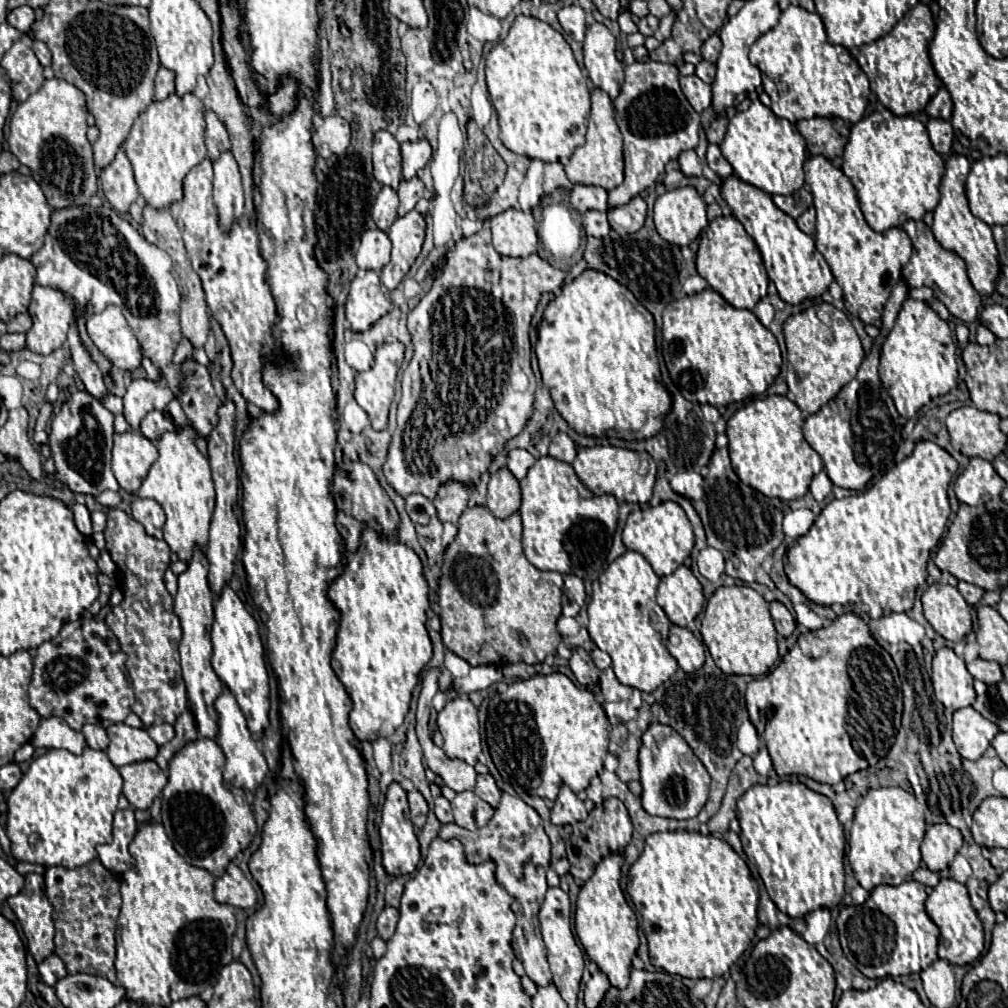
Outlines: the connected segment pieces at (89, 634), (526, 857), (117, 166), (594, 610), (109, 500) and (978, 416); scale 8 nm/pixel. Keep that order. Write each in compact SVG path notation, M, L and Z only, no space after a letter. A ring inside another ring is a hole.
M79 619L67 623L55 639L37 647L33 665L29 705L41 719L63 717L71 729L81 731L87 723L109 729L123 723L131 713L135 695L125 673L125 653L103 621Z
M503 791L501 803L499 803L499 807L495 809L495 815L491 817L491 821L485 827L481 827L477 831L469 831L469 829L463 829L463 827L455 825L455 823L449 823L449 825L441 827L439 837L443 841L449 841L449 839L461 841L463 847L465 847L465 855L471 863L483 863L487 859L495 861L497 881L515 899L513 901L513 911L517 915L517 925L515 925L515 931L513 931L515 957L523 963L527 977L537 987L549 987L551 985L551 971L549 971L547 957L545 957L545 943L541 939L537 913L539 913L539 907L541 907L545 891L547 891L545 871L549 867L551 843L549 843L549 837L543 831L541 817L537 815L537 811L533 807L529 807L523 799L513 797L513 795Z
M119 149L115 161L109 167L105 167L105 171L101 171L101 185L111 207L121 215L129 213L131 203L139 195L137 195L137 185L133 179L133 169L123 149Z
M627 551L625 555L617 557L605 573L601 573L587 605L587 631L593 643L611 655L611 667L619 683L643 693L653 693L661 683L669 681L679 667L667 651L667 635L671 623L655 601L659 581L661 579L655 575L641 553Z
M111 490L104 491L97 497L97 501L106 507L117 507L121 500L121 494Z
M973 405L951 411L947 417L947 431L953 449L965 457L991 461L1007 443L1007 435L999 429L999 421L997 415L979 411Z

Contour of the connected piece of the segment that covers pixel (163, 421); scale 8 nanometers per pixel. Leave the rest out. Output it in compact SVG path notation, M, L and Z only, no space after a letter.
M151 411L143 423L141 423L141 433L151 439L151 441L159 441L163 433L167 431L179 431L177 425L173 423L173 419L169 415L165 415L163 411Z

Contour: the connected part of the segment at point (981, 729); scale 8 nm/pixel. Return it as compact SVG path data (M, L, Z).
M965 707L953 713L953 743L963 759L977 761L983 757L993 737L999 733L999 727L989 723L973 707Z

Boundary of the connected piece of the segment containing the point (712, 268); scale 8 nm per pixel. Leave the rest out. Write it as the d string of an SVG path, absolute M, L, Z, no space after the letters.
M717 217L703 231L697 251L697 273L737 309L753 309L767 295L769 278L761 253L735 217Z

